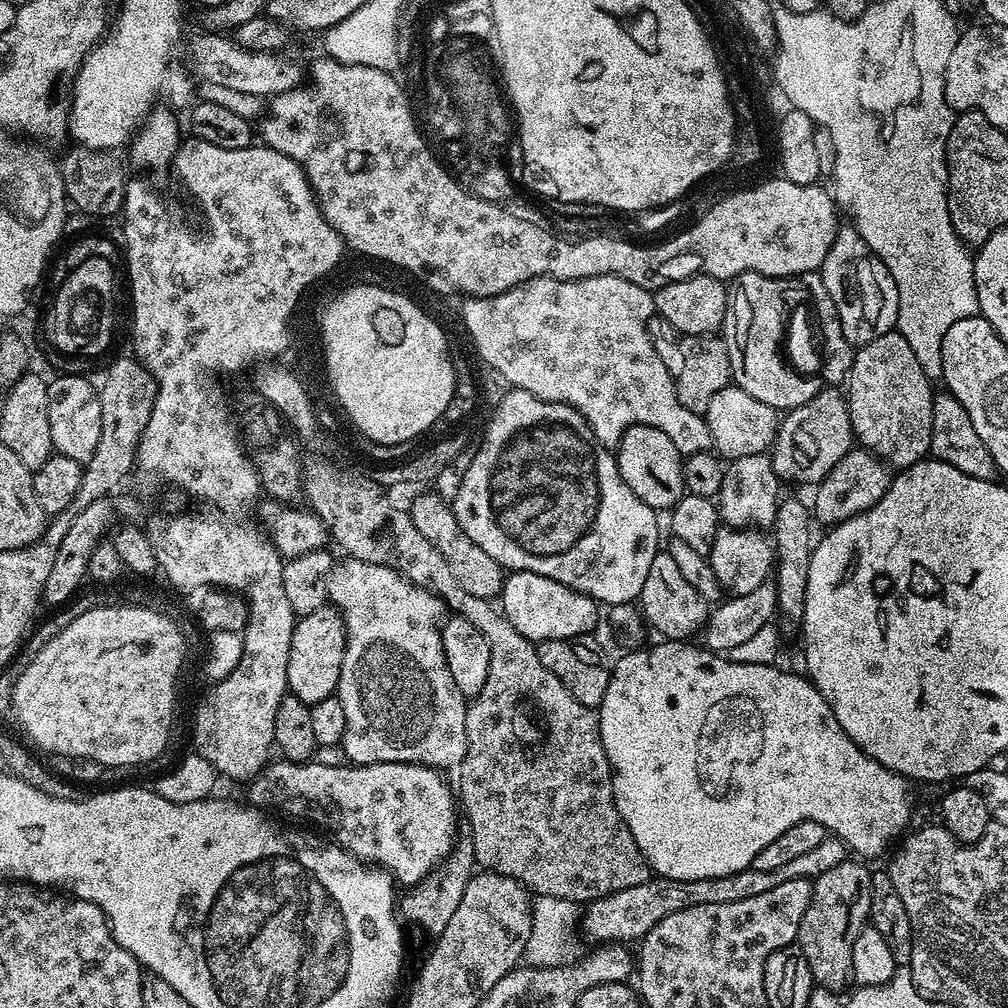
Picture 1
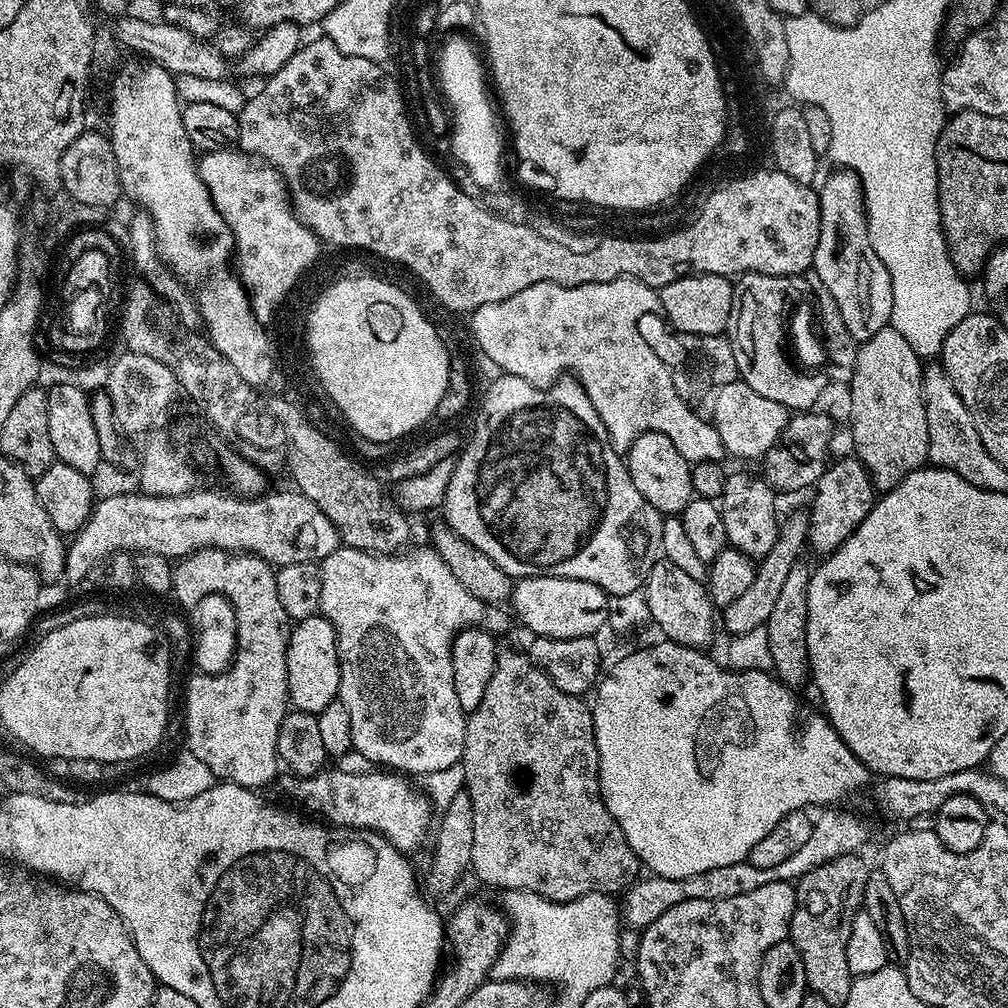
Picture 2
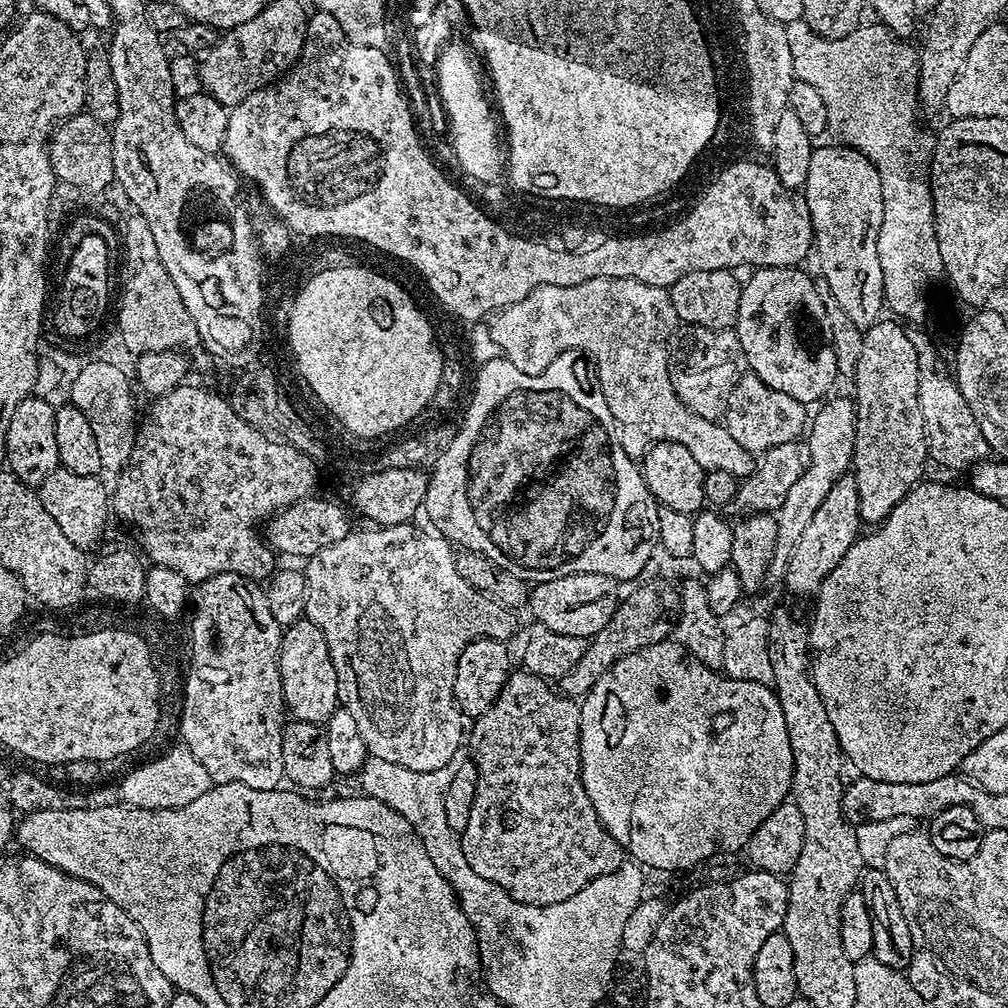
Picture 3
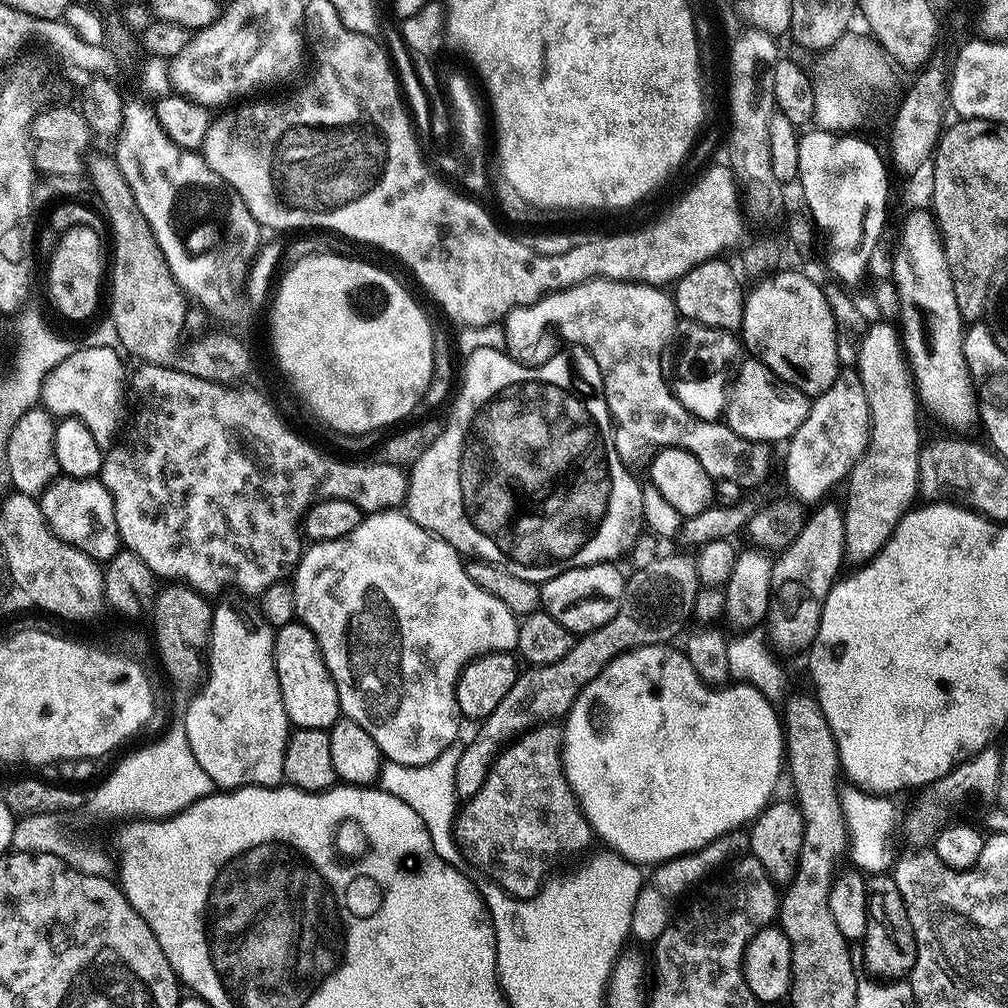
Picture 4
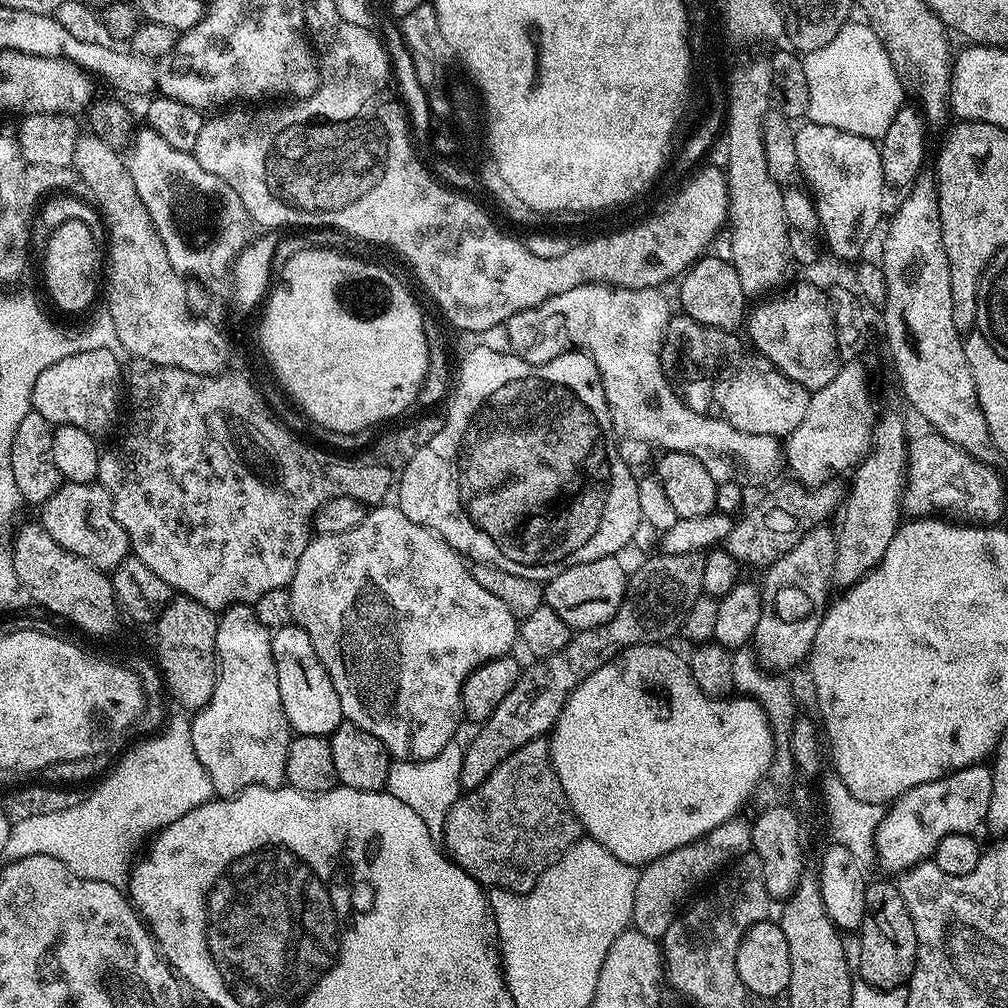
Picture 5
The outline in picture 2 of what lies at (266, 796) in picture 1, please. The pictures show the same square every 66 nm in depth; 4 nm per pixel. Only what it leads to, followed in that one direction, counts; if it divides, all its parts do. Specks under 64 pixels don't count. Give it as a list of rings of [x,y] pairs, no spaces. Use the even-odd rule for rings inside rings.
[[[325,770],[313,776],[284,774],[278,785],[292,800],[301,804],[301,809],[309,808],[317,817],[336,824],[365,824],[377,833],[391,838],[405,853],[412,851],[424,840],[428,832],[429,799],[423,794],[414,794],[408,789],[403,777],[384,770],[367,772],[341,772]],[[376,771],[376,772],[375,772]],[[284,776],[284,777],[283,777]],[[304,807],[304,808],[303,808]],[[320,815],[320,816],[319,816]],[[328,819],[328,820],[327,820]],[[336,823],[336,824],[335,824]]]

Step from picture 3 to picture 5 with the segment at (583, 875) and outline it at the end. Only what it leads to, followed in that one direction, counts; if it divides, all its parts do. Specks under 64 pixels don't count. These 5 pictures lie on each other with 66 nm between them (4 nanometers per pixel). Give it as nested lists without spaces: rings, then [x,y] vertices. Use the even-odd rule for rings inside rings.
[[[541,738],[514,750],[477,788],[455,800],[448,812],[443,847],[481,886],[528,892],[539,882],[540,875],[581,839],[580,819],[568,807],[552,768],[548,745],[549,741]]]

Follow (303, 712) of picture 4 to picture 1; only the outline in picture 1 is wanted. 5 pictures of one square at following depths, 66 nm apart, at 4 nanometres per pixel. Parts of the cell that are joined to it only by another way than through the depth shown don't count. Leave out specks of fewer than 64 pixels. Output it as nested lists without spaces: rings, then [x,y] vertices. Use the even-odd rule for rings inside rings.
[[[331,603],[324,604],[311,614],[299,617],[290,642],[290,662],[286,666],[288,692],[309,706],[330,698],[339,689],[342,658],[346,650],[344,616]]]

